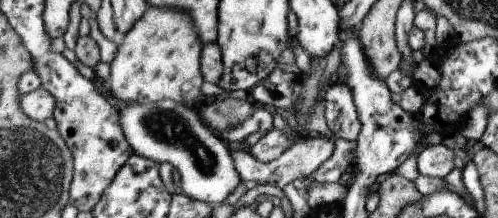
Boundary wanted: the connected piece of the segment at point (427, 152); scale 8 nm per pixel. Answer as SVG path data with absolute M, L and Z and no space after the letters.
M444 144L426 147L417 158L421 175L446 178L456 168L456 152Z

